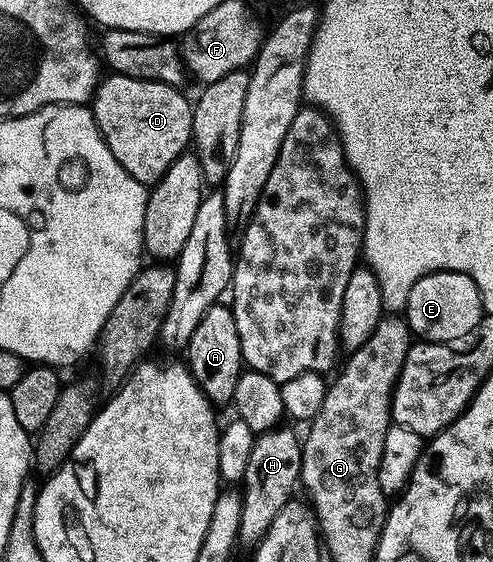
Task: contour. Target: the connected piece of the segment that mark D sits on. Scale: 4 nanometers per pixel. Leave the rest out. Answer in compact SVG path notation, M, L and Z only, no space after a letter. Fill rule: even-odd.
M108 73L96 84L96 93L90 100L90 110L110 153L118 157L118 165L130 173L139 183L156 184L174 165L180 155L189 150L192 143L192 109L186 96L180 92L179 86L170 83L159 83L156 79L135 79L129 75Z

